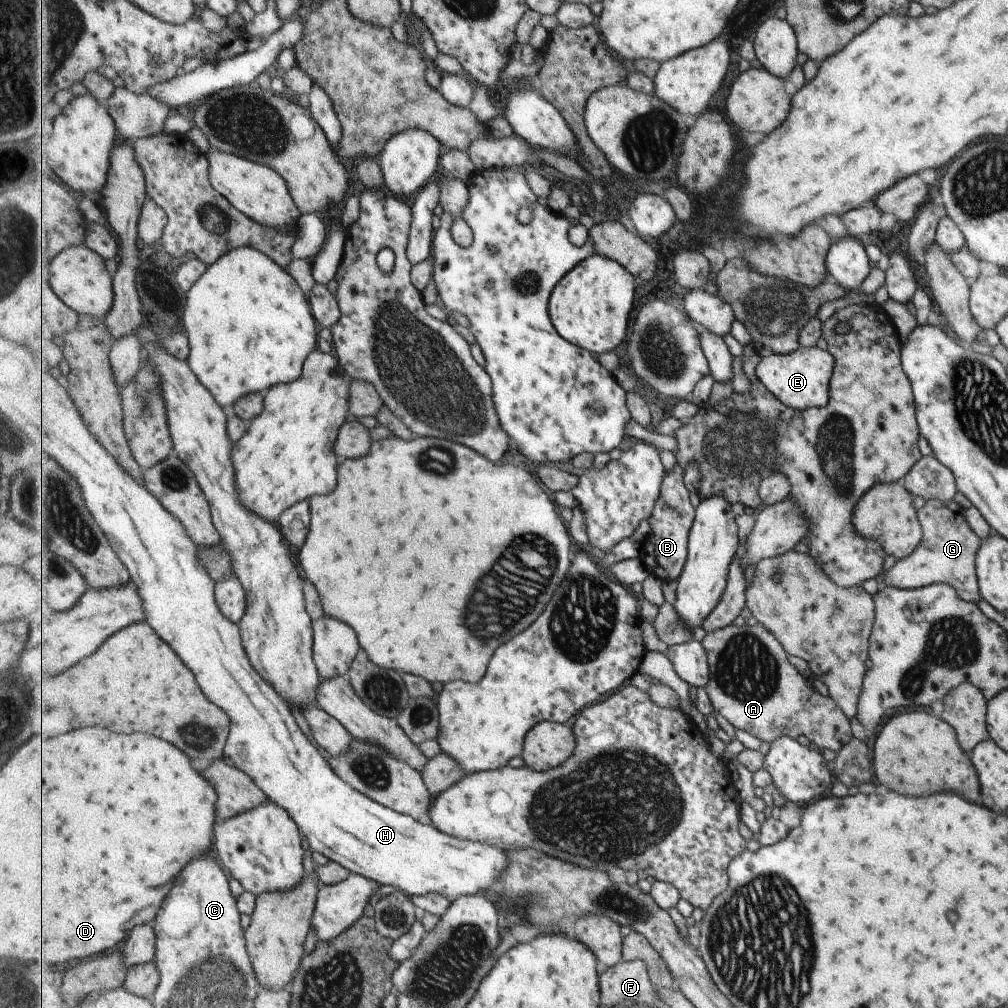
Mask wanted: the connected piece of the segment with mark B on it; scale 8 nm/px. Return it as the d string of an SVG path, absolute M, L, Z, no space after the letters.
M677 464L671 472L666 472L655 510L648 519L650 535L646 538L642 551L644 563L651 569L650 574L657 575L664 581L677 581L686 569L689 557L690 532L694 528L696 508L689 500L689 488L685 484L684 469Z

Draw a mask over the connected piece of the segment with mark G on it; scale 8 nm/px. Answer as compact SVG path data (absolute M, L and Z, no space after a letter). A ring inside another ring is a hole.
M925 500L923 506L915 512L921 527L920 541L907 558L896 560L887 572L883 572L881 582L885 587L911 590L930 584L947 584L965 602L976 603L980 599L980 594L974 558L981 539L967 526L963 513L964 509L953 500Z

